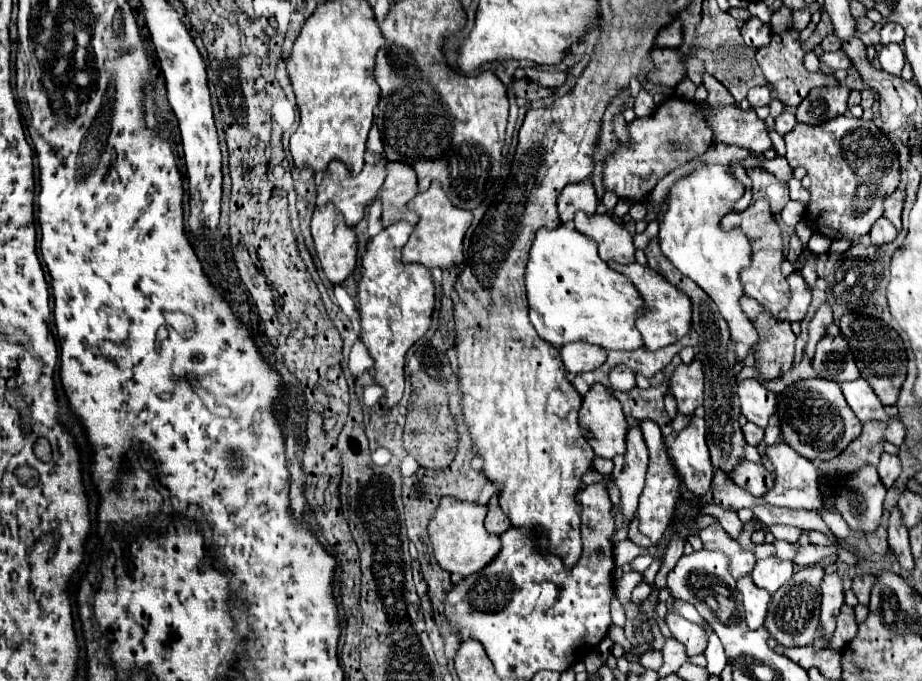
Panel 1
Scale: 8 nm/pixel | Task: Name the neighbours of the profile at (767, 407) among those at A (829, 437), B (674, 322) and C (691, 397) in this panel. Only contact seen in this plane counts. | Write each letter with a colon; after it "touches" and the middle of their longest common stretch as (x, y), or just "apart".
A: touches (776, 406)
B: apart
C: apart

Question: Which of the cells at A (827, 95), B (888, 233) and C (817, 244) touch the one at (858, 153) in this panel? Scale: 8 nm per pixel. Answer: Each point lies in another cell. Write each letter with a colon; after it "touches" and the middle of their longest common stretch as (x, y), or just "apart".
A: touches (823, 121)
B: touches (872, 225)
C: touches (824, 235)

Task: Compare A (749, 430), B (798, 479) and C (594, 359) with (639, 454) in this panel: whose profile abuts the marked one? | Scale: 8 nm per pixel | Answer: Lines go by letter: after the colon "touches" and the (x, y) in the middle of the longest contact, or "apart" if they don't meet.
A: apart
B: apart
C: apart

